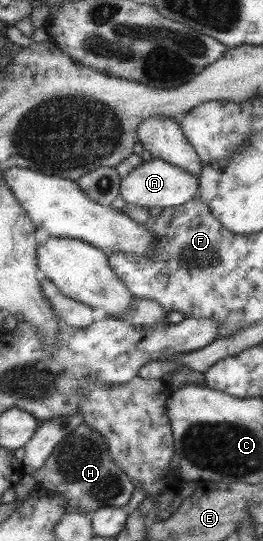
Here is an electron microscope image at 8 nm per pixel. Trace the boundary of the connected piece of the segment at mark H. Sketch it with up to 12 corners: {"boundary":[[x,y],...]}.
{"boundary":[[81,423],[31,474],[74,513],[126,508],[134,483]]}

